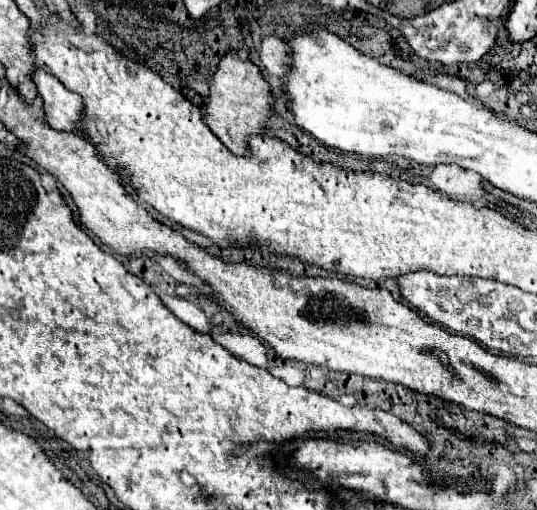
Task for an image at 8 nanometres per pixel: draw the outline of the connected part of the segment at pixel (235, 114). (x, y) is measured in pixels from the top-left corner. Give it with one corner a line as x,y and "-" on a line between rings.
226,50
220,58
216,74
208,80
208,98
202,104
202,114
206,126
220,138
220,142
234,154
246,154
246,136
258,134
270,116
272,94
268,82
262,78
258,66
250,60
244,62
238,58
236,50

